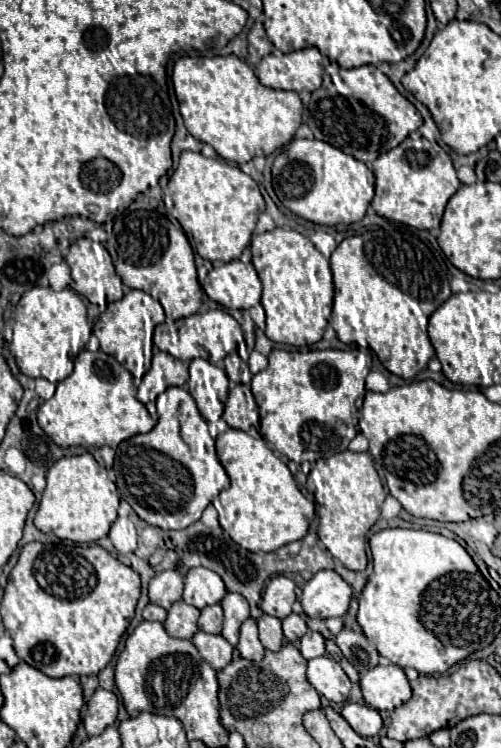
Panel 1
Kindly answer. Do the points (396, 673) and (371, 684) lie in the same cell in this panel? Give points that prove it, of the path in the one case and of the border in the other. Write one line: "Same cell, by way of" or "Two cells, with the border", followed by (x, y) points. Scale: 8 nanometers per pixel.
Same cell, by way of (385, 684)

